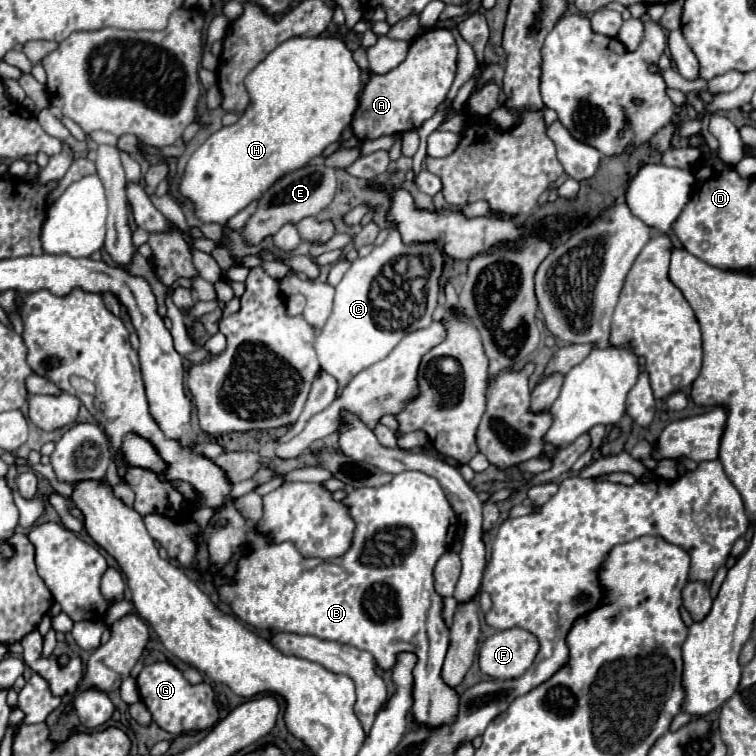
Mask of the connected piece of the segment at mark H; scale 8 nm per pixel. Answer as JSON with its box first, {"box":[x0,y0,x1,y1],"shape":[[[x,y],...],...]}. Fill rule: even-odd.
{"box":[179,36,363,226],"shape":[[[295,36],[295,38],[285,40],[283,44],[279,44],[279,48],[275,48],[275,50],[247,76],[245,86],[247,86],[247,92],[249,92],[249,96],[251,96],[249,108],[243,112],[243,116],[241,116],[235,124],[225,126],[225,128],[217,130],[215,134],[211,134],[211,136],[205,140],[205,144],[199,146],[199,148],[193,152],[193,156],[191,156],[189,162],[187,162],[185,174],[181,176],[179,192],[181,192],[183,198],[193,200],[193,204],[195,204],[195,214],[197,214],[197,218],[199,218],[201,222],[217,222],[217,224],[225,226],[231,216],[235,216],[239,210],[243,210],[251,200],[259,198],[259,196],[261,196],[269,186],[273,186],[283,174],[303,168],[311,158],[319,156],[329,144],[333,144],[335,140],[339,140],[341,132],[349,126],[351,116],[353,116],[353,112],[355,112],[355,108],[357,108],[357,100],[359,100],[357,96],[359,96],[359,92],[361,92],[361,88],[363,88],[363,82],[361,82],[361,68],[359,68],[359,64],[353,60],[351,50],[347,48],[347,44],[345,44],[341,38],[335,38],[335,36]]]}

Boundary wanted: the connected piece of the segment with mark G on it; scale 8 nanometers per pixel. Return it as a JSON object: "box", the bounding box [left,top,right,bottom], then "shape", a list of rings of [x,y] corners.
{"box":[137,662,219,734],"shape":[[[157,662],[147,664],[141,674],[137,676],[139,694],[145,706],[149,708],[153,720],[159,728],[163,728],[169,734],[183,734],[193,730],[209,730],[219,720],[219,706],[215,702],[215,690],[209,682],[201,684],[189,684],[183,674],[171,666],[169,662]]]}

